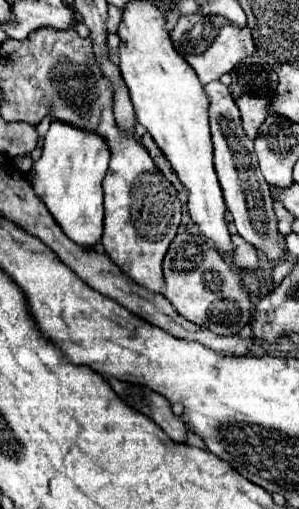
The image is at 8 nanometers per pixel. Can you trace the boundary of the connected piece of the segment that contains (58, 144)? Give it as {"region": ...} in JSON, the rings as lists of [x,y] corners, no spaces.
{"region":[[[56,122],[56,128],[50,128],[46,134],[40,160],[30,170],[34,192],[42,198],[64,234],[82,246],[92,248],[102,236],[102,178],[108,170],[108,160],[108,142],[104,142],[100,134]]]}

